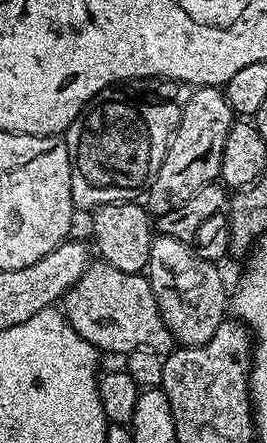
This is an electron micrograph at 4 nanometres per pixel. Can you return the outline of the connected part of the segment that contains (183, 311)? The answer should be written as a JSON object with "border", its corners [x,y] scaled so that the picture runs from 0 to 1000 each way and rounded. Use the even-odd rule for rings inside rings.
{"border":[[[588,526],[569,540],[547,625],[592,677],[607,722],[674,781],[772,777],[787,758],[816,749],[816,731],[846,722],[861,664],[850,652],[839,657],[839,628],[816,603],[809,591],[742,578],[742,569],[682,551],[682,542],[652,542],[652,533]]]}

